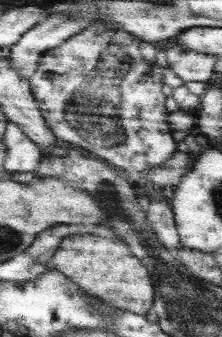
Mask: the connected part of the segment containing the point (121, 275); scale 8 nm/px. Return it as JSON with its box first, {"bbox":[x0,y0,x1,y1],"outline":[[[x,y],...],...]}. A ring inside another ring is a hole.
{"bbox":[52,236,153,315],"outline":[[[68,236],[58,246],[58,252],[52,260],[52,267],[60,274],[66,274],[78,288],[96,297],[119,311],[144,315],[150,310],[153,301],[152,281],[138,258],[130,256],[130,250],[118,242],[118,238],[100,238],[100,236]]]}

